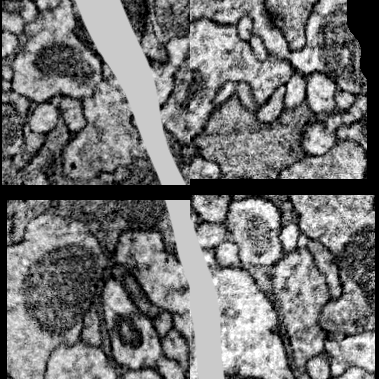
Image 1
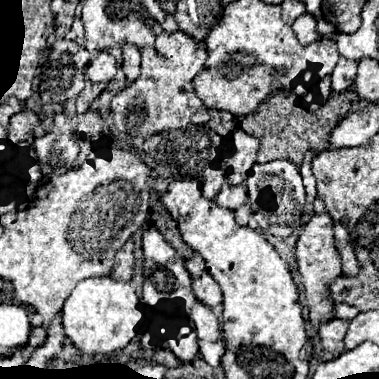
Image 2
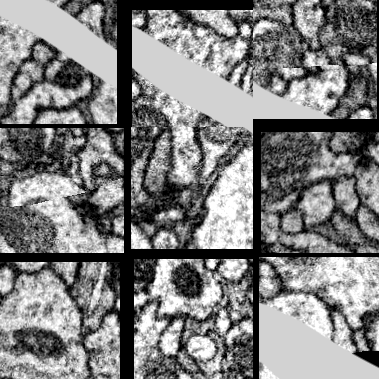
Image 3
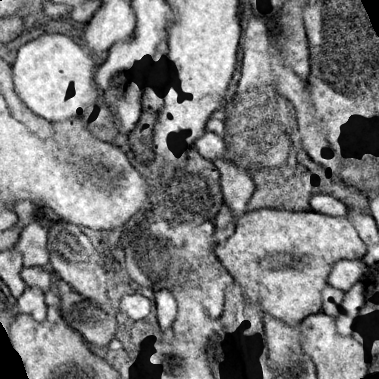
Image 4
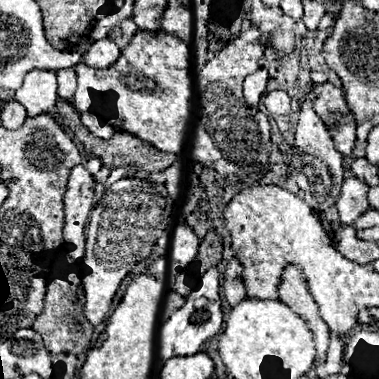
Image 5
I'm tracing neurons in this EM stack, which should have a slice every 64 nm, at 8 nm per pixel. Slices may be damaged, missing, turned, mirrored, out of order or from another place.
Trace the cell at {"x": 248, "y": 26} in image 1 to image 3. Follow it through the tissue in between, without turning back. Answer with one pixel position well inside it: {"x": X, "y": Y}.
{"x": 2, "y": 280}

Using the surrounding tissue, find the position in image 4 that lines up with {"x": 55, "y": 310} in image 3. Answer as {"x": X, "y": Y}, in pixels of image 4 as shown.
{"x": 272, "y": 294}

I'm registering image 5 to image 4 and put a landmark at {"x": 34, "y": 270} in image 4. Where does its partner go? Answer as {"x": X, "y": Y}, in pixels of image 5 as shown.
{"x": 365, "y": 177}

